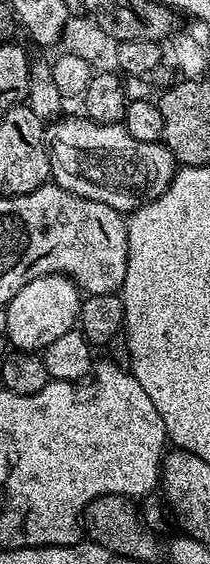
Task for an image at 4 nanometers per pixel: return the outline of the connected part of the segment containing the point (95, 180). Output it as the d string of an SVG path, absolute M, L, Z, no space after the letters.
M87 116L65 117L58 117L50 125L54 126L48 127L47 130L49 173L56 185L63 187L64 190L70 190L75 196L83 196L87 200L99 200L122 212L132 212L138 206L145 205L149 199L159 197L171 184L179 166L173 153L161 142L143 144L143 140L135 140L121 124L93 122Z

